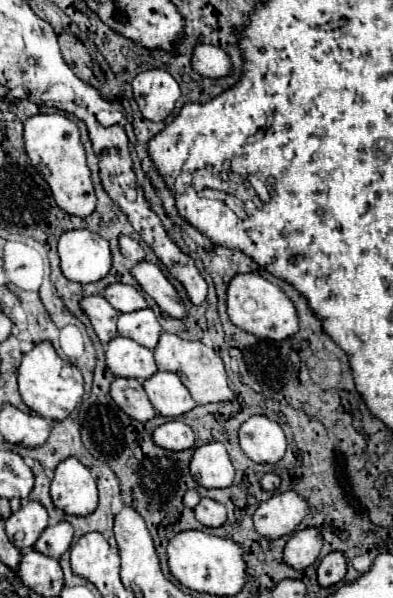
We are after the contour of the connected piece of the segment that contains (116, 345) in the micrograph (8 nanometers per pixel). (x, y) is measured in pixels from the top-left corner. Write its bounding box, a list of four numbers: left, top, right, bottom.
[105,336,157,380]

